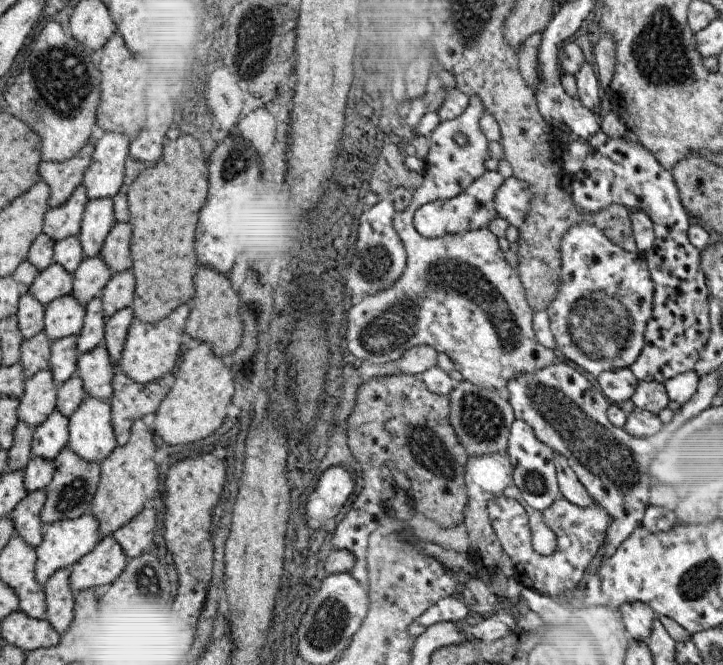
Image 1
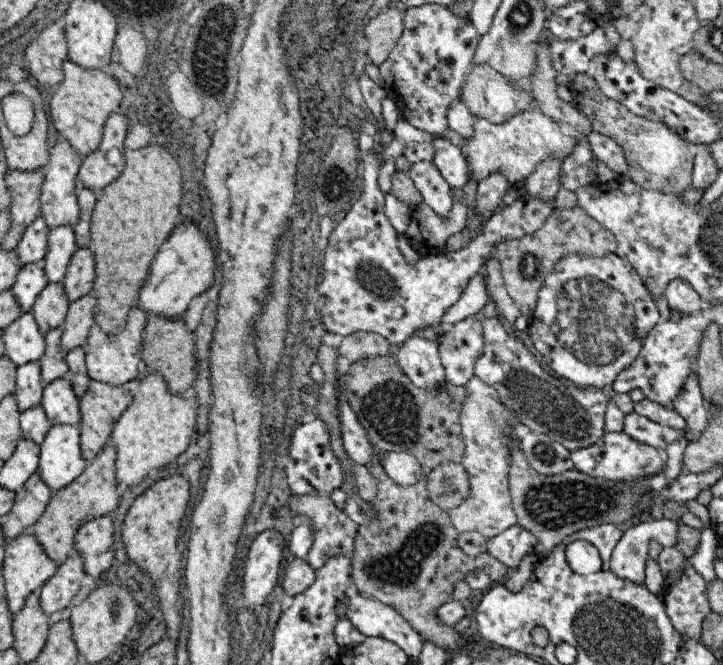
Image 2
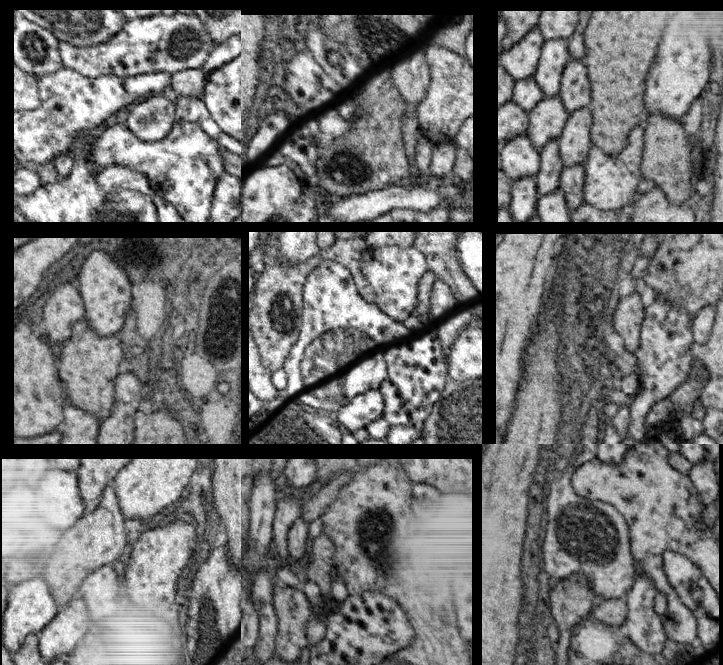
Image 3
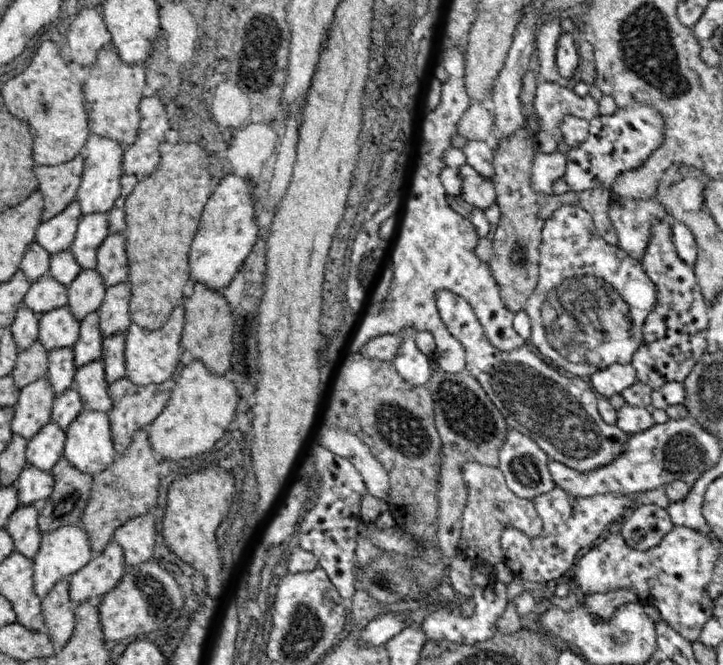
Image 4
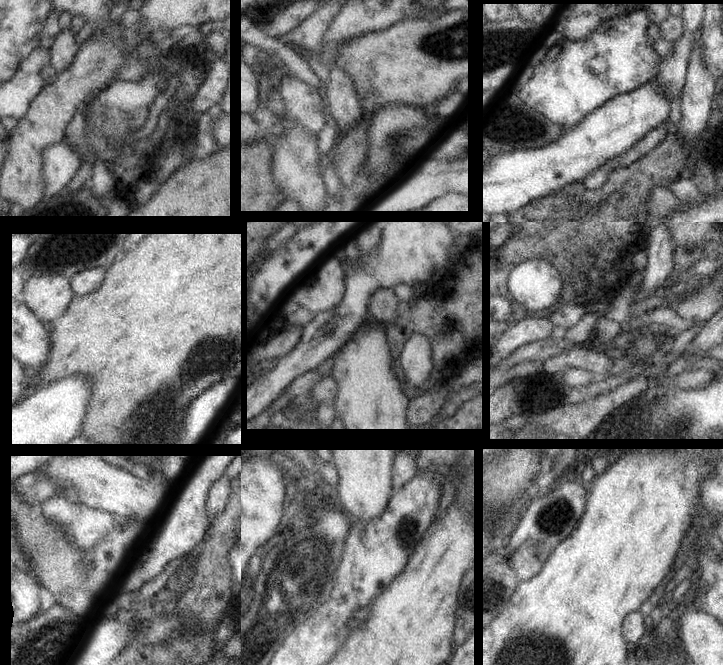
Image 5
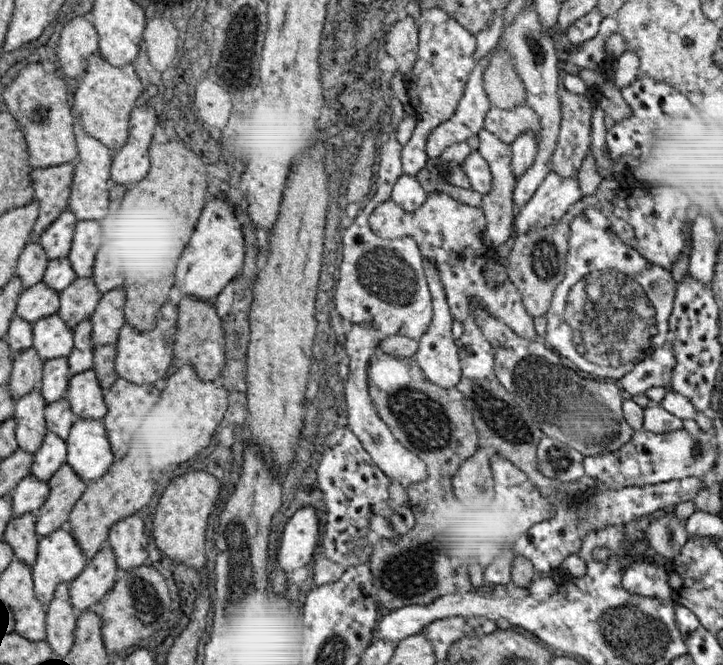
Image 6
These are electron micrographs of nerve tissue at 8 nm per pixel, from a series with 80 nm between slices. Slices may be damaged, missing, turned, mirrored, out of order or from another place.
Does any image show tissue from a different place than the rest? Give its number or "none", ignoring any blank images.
5

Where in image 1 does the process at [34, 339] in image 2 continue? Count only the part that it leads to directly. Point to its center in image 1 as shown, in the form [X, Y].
[62, 318]

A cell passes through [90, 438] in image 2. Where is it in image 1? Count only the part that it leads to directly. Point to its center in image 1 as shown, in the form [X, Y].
[130, 401]

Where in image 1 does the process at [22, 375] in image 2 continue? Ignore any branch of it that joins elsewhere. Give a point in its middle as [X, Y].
[63, 355]

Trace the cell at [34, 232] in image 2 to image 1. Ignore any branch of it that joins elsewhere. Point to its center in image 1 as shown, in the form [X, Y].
[62, 223]

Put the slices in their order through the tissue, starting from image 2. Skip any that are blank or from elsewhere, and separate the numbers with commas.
2, 6, 3, 4, 1

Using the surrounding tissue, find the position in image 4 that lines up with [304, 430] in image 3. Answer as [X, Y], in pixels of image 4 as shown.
[557, 395]

